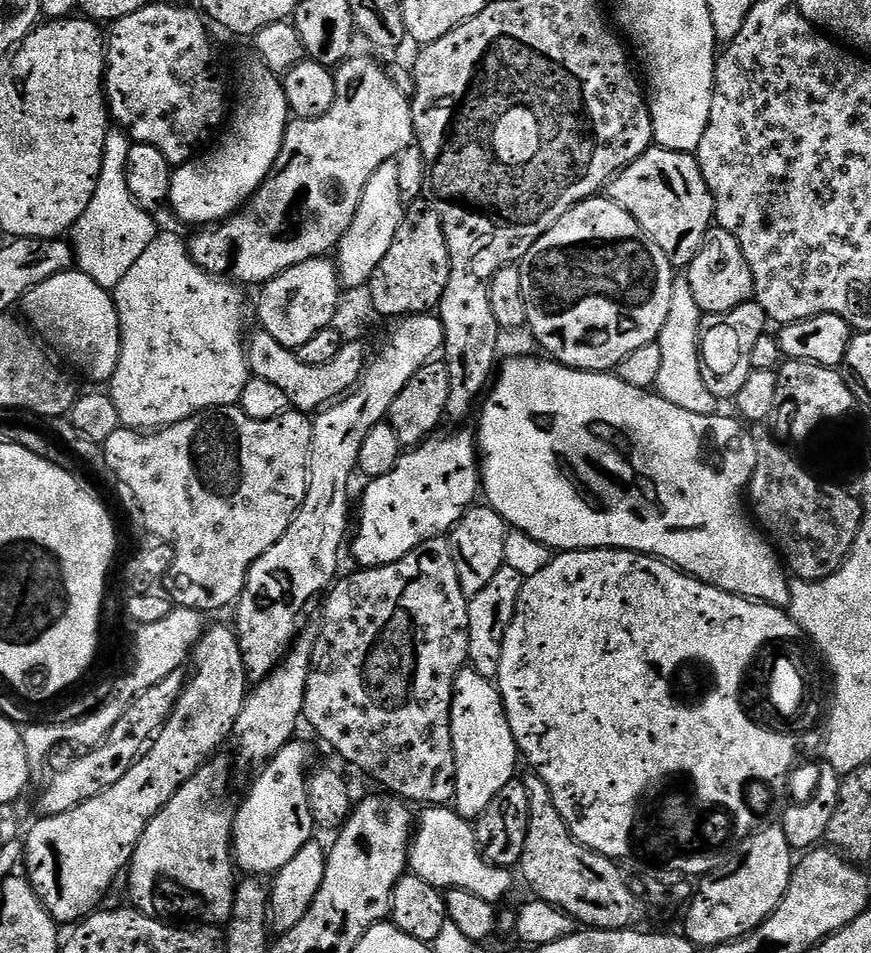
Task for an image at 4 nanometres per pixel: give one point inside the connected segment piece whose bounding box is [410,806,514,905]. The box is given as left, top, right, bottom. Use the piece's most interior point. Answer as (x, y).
(444, 852)

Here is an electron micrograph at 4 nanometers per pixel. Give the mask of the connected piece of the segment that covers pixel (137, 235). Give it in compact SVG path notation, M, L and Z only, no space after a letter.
M109 131L102 174L98 176L94 198L90 198L86 214L78 218L70 233L75 267L90 278L94 278L98 286L109 290L114 290L118 282L126 278L134 262L138 262L138 257L146 251L146 246L154 242L158 231L157 217L151 212L142 210L142 206L134 202L130 186L126 182L126 162L132 146L133 141L123 131Z

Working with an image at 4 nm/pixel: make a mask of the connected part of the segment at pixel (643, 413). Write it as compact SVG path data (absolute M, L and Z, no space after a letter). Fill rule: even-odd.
M516 356L505 364L503 361L483 401L484 413L480 416L480 432L478 431L478 456L482 461L482 492L485 497L488 495L487 503L490 507L515 531L524 532L530 538L542 542L547 548L622 548L625 552L654 556L658 560L668 561L681 572L686 572L695 580L706 582L718 590L726 590L735 596L744 596L748 600L759 600L761 604L775 604L778 608L787 609L792 593L789 573L769 537L757 527L753 517L746 511L746 489L751 485L756 469L756 441L753 433L739 419L731 420L731 415L690 414L690 410L682 410L682 406L666 402L666 398L662 398L655 391L626 386L626 382L622 382L615 374L580 372L576 368L568 368L565 364L557 364L551 358L543 359Z

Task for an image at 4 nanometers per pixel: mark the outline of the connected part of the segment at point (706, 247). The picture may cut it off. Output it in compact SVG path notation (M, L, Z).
M709 228L704 244L686 269L690 282L690 290L694 290L694 302L698 302L701 313L729 312L738 306L749 303L753 299L756 287L750 266L746 262L746 254L742 254L742 246L724 228Z

